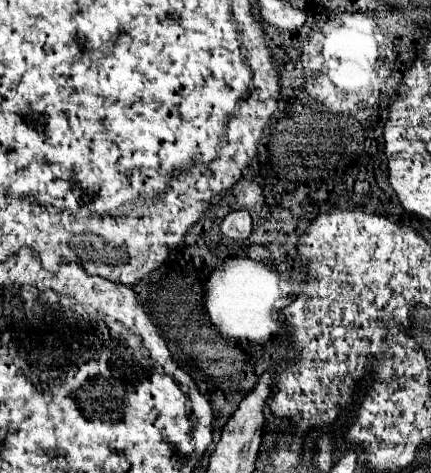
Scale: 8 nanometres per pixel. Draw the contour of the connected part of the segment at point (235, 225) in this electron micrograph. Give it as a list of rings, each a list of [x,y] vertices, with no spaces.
[[[246,210],[234,211],[226,216],[221,230],[231,240],[245,240],[252,231],[252,218]]]

